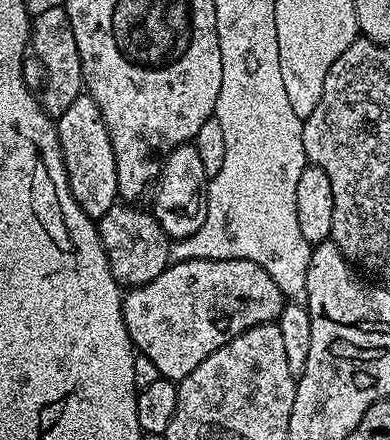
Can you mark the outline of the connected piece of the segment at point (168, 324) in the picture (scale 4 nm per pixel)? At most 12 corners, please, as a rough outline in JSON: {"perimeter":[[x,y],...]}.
{"perimeter":[[180,259],[123,295],[178,381],[284,302],[253,261]]}

